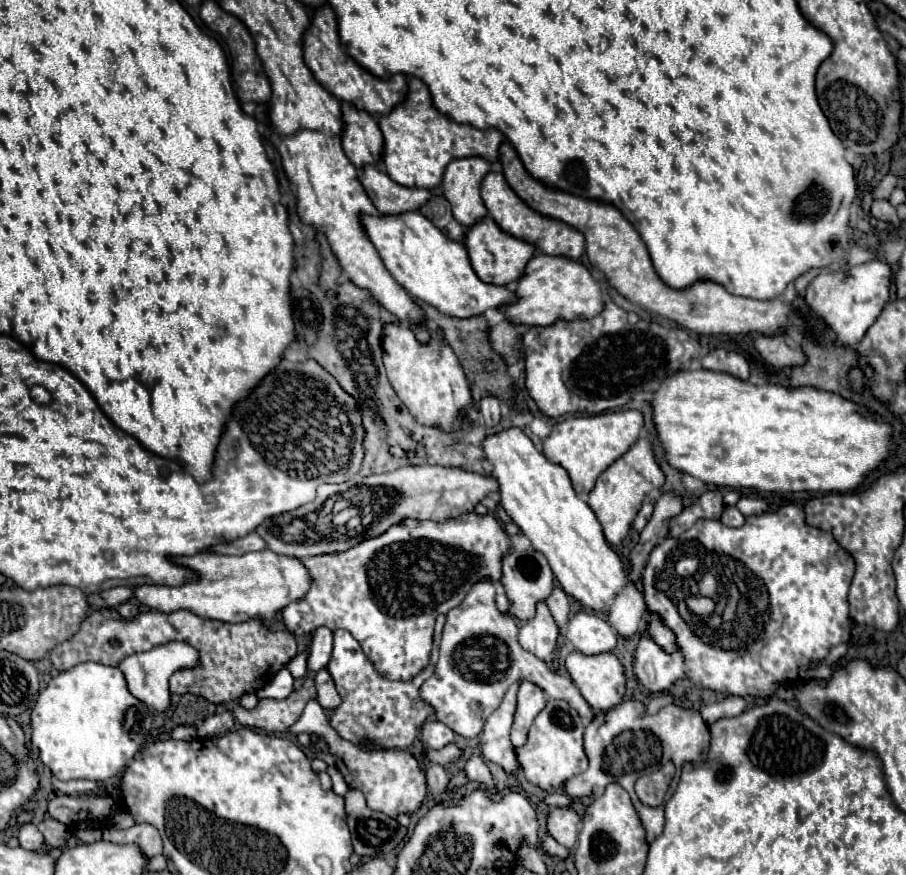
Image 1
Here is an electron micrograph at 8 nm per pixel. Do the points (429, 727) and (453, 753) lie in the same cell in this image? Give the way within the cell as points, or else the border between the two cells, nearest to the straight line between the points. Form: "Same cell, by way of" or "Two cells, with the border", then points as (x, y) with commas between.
Two cells, with the border (424, 746), (433, 747), (434, 749), (441, 749), (446, 745), (456, 743)

